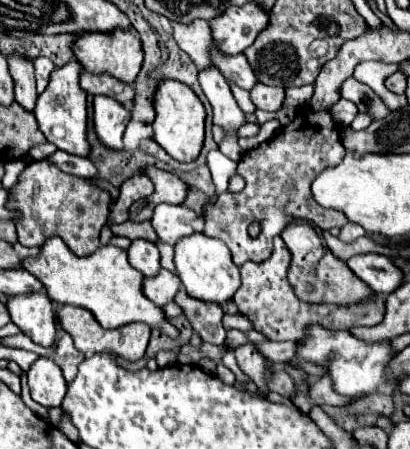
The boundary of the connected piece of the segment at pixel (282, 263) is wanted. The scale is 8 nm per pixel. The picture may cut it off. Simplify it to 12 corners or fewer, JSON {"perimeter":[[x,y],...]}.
{"perimeter":[[290,251],[240,267],[234,303],[270,341],[298,341],[308,323],[376,325],[384,299],[348,307],[300,301]]}

